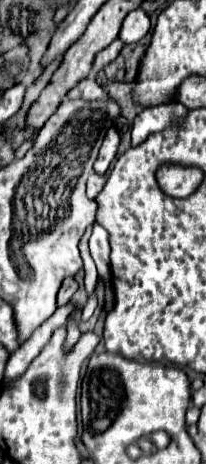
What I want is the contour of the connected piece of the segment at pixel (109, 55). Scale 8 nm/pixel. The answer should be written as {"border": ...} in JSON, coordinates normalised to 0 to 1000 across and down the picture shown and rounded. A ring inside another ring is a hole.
{"border":[[[563,84],[544,97],[524,97],[515,106],[495,106],[466,119],[466,127],[456,127],[456,153],[485,153],[505,140],[524,140],[534,131],[553,131],[573,123],[573,114],[592,110],[592,101],[602,101],[602,93],[583,84]]]}

